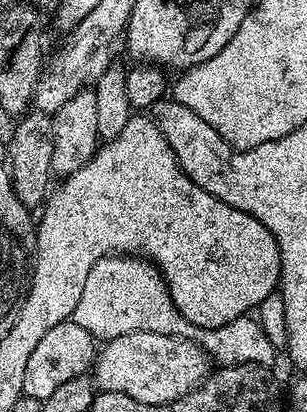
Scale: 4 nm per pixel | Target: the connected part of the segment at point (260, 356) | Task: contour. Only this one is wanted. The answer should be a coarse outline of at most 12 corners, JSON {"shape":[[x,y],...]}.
{"shape":[[151,260],[94,262],[71,319],[97,342],[195,340],[217,365],[272,366],[251,315],[196,328]]}

